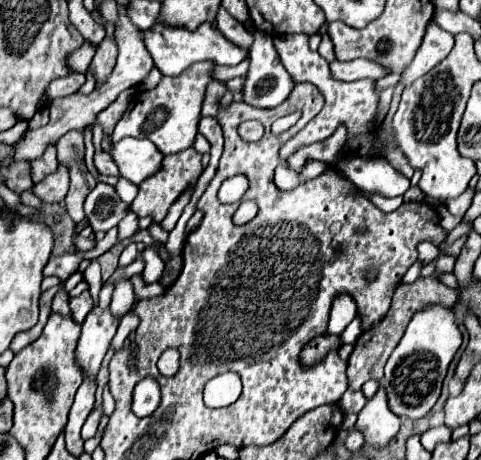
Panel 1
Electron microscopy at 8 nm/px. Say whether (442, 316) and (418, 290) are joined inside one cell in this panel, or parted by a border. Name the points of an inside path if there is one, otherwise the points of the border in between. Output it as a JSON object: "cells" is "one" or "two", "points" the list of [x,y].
{"cells":"two","points":[[385,372],[385,365],[387,365],[393,349],[399,344],[407,325],[410,323],[411,317],[419,309],[430,304],[439,304],[452,308]]}

